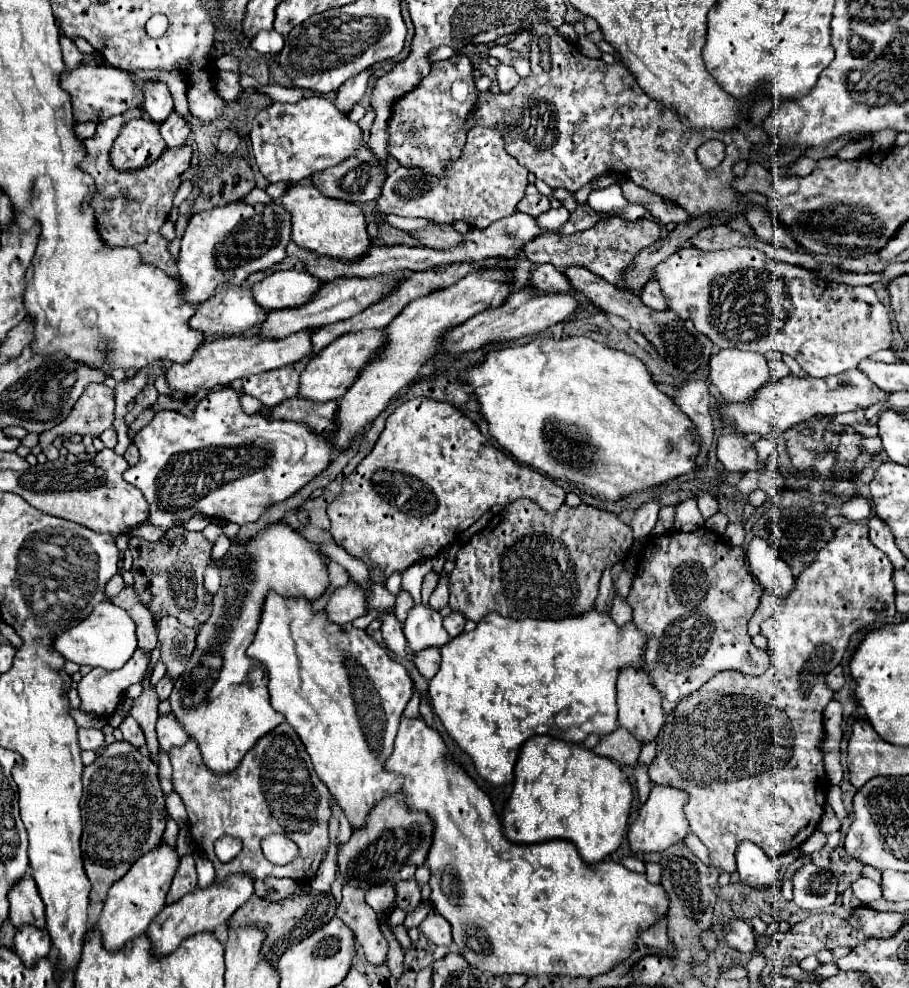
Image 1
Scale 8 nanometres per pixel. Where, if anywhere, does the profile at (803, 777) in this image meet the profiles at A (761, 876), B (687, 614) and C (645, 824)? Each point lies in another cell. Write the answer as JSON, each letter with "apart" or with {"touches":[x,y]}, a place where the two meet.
{"A":{"touches":[755,844]},"B":{"touches":[719,673]},"C":{"touches":[683,805]}}

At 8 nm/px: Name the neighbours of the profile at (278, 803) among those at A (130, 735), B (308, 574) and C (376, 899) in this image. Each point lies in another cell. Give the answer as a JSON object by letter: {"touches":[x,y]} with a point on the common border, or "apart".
{"A":"apart","B":{"touches":[241,759]},"C":"apart"}

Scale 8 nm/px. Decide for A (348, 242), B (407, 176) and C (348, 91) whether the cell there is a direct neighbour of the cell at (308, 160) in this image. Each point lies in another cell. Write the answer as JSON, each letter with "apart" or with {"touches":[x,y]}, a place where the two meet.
{"A":{"touches":[297,182]},"B":"apart","C":{"touches":[339,109]}}

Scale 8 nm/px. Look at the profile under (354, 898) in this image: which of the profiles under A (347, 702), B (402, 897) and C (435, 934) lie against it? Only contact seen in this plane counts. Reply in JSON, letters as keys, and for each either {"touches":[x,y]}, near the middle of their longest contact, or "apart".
{"A":"apart","B":"apart","C":"apart"}

